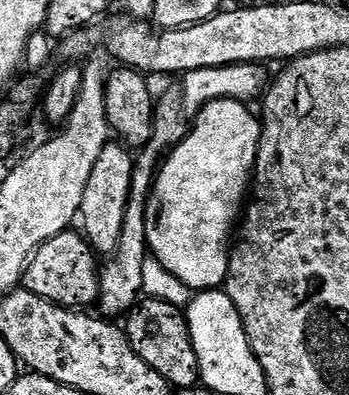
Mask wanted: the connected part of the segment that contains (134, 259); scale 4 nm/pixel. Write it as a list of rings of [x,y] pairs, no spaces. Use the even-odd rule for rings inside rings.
[[[173,87],[156,98],[153,106],[153,134],[151,139],[135,157],[131,191],[127,199],[127,211],[123,219],[123,231],[119,237],[116,251],[104,262],[100,270],[101,286],[99,287],[99,309],[106,318],[117,319],[117,316],[128,314],[138,304],[139,294],[143,287],[143,263],[147,256],[147,219],[145,206],[150,204],[153,182],[157,180],[159,166],[163,158],[174,146],[184,139],[191,128],[187,116],[185,100],[181,97],[180,88]],[[105,312],[105,313],[104,313]]]

